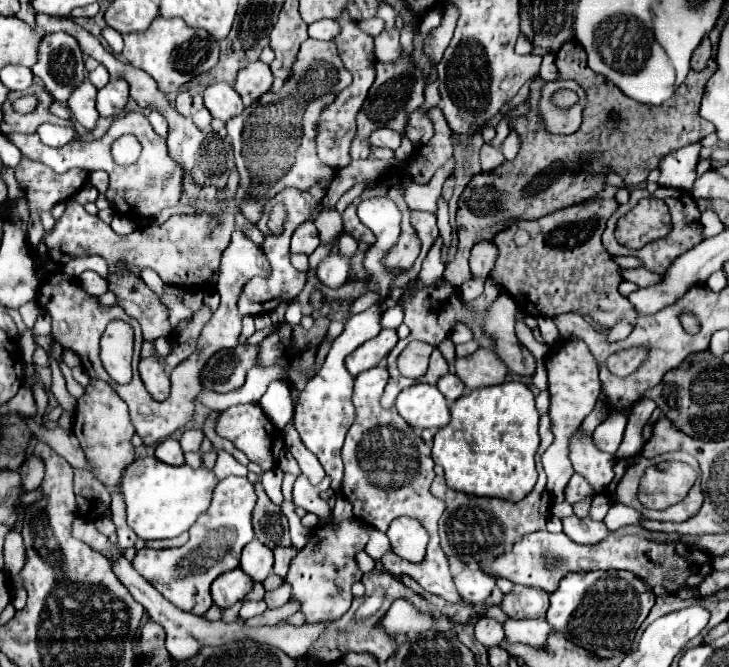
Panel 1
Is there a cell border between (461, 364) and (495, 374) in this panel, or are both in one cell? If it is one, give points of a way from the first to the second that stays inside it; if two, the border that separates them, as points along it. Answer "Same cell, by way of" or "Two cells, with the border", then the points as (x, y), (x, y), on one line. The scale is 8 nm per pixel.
Same cell, by way of (479, 367)

